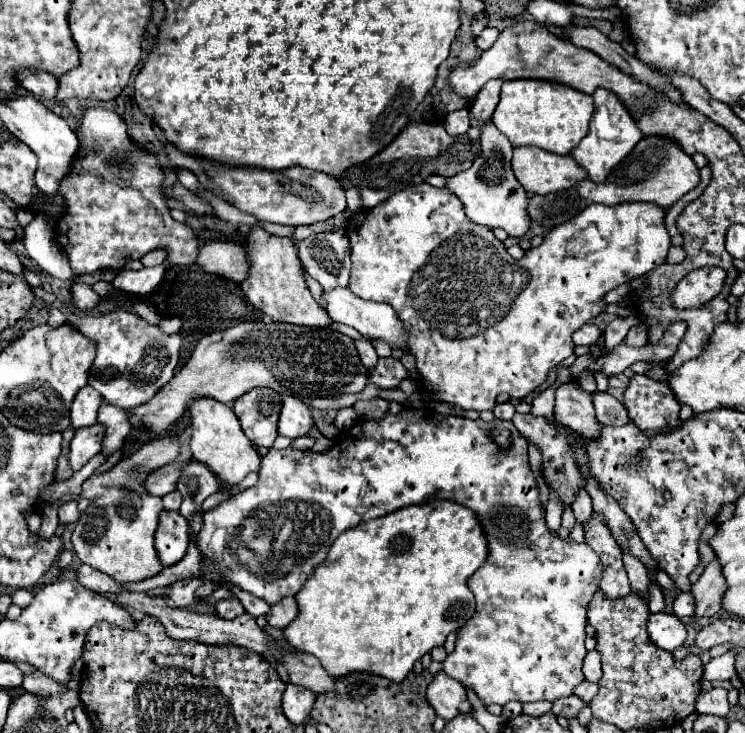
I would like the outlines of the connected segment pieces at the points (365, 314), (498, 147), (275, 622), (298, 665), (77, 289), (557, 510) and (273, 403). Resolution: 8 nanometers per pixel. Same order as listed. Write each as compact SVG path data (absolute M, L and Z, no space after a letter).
M346 288L324 290L322 292L322 298L328 304L326 306L326 312L328 312L328 316L334 322L340 322L340 324L346 324L346 326L358 330L364 338L384 338L392 348L404 348L404 342L406 342L408 334L404 330L404 324L398 320L396 312L392 310L392 306L380 304L380 302L372 302L372 300L362 300L362 298L354 296Z
M490 120L484 122L480 130L482 130L482 136L480 136L482 156L474 162L470 170L446 178L444 188L452 192L456 198L460 198L460 202L464 204L466 216L474 224L488 226L488 228L502 228L510 236L520 238L530 228L530 220L526 214L528 196L526 196L526 190L516 180L512 166L510 166L512 144L500 130L496 130L496 126Z
M288 596L288 598L282 598L278 604L270 606L270 610L268 610L268 614L264 614L264 618L270 626L284 628L296 618L296 614L298 614L296 600L292 596Z
M284 654L284 666L290 672L290 682L314 690L314 694L324 694L334 690L334 680L320 666L320 662L310 654Z
M78 282L70 284L70 294L72 294L72 306L80 312L94 310L96 304L102 300L88 284L78 284Z
M548 486L548 506L546 506L546 524L550 530L560 528L560 516L562 516L562 506L556 502L556 494L552 494L552 488Z
M260 388L240 396L232 404L232 410L238 416L244 434L254 442L254 446L270 448L278 436L276 428L278 428L280 406L282 406L282 396L278 392Z

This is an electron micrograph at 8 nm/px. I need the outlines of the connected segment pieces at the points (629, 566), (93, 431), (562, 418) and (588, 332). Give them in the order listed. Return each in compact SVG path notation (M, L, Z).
M628 552L622 554L622 562L624 562L624 568L626 568L626 574L628 574L628 580L630 580L632 590L638 592L638 594L642 594L642 596L646 596L648 594L650 576L648 576L644 564L636 556L632 556Z
M94 424L88 428L80 428L76 436L70 442L70 468L72 472L80 470L92 456L100 452L100 436L102 436L102 426Z
M576 382L556 388L556 420L584 438L600 438L600 422L594 416L592 394L584 392Z
M584 324L582 328L578 328L572 334L572 342L576 346L580 346L580 344L594 344L594 342L598 342L598 338L600 338L600 330L594 324Z

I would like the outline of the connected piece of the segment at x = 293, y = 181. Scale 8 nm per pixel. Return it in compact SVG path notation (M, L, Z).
M200 160L200 164L206 168L212 182L222 188L222 192L236 208L254 214L260 222L302 226L330 220L338 212L346 210L346 196L340 182L336 182L334 176L328 176L324 172L312 172L298 166L282 172L270 172L260 168L226 168L206 160Z

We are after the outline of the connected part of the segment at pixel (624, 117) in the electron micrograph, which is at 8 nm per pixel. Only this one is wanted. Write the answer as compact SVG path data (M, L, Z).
M598 88L592 94L592 98L594 98L596 110L590 122L590 132L584 140L580 140L580 144L570 152L570 156L578 162L578 166L586 170L592 182L604 182L610 170L636 146L636 142L640 142L642 132L632 120L632 116L628 114L628 110L620 104L616 94Z

